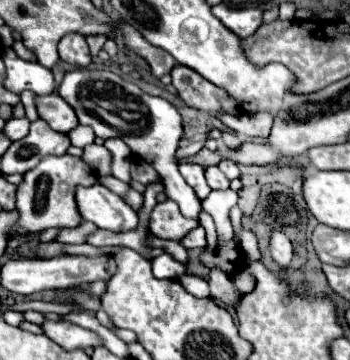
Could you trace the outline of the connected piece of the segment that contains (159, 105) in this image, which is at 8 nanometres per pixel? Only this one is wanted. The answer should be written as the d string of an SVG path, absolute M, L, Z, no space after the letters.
M76 68L66 72L58 94L74 108L80 124L90 126L98 138L122 138L134 156L140 156L162 176L166 196L180 206L180 212L188 218L198 218L198 196L180 176L176 160L176 150L184 136L182 116L168 100L146 94L134 82L124 80L112 70L98 68Z

